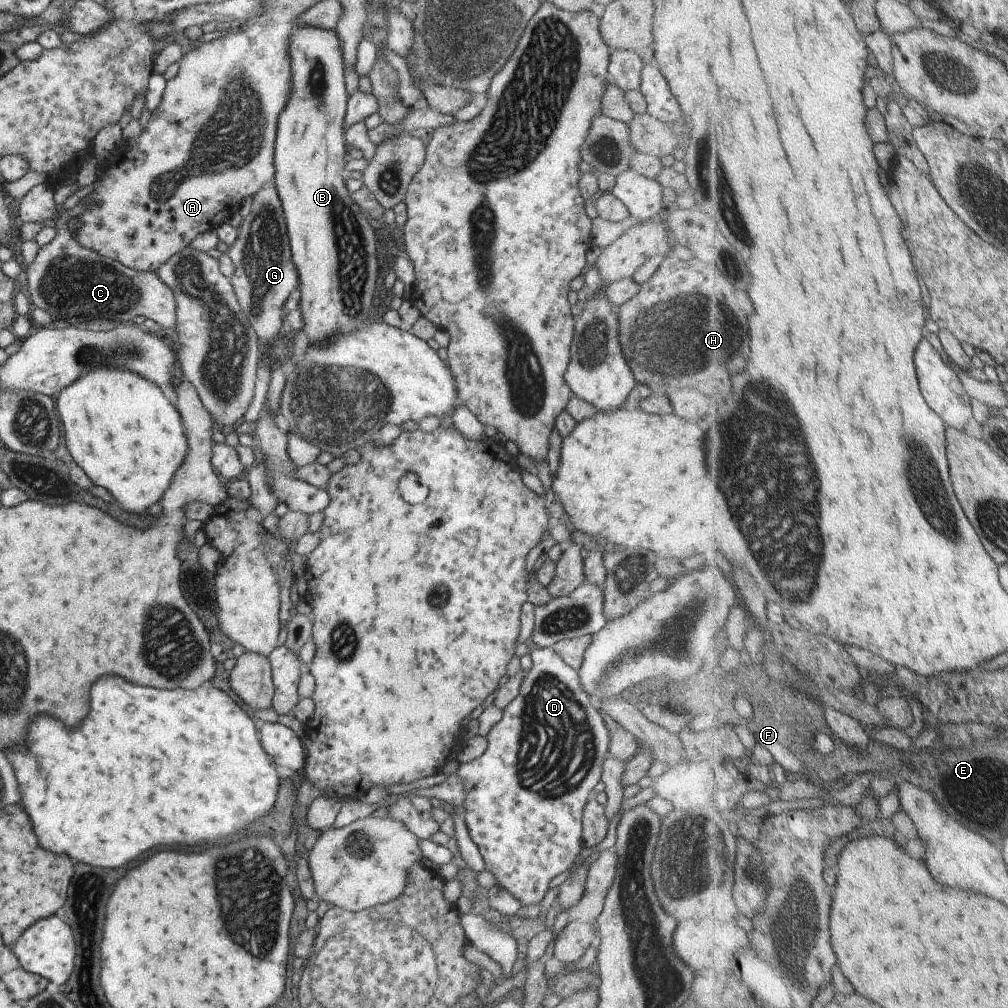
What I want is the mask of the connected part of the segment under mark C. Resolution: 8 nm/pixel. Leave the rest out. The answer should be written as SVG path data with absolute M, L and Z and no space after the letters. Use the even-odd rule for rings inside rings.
M88 196L80 199L72 208L61 213L55 220L57 234L51 242L38 247L37 254L25 267L25 282L31 295L31 304L44 310L52 320L65 320L70 325L87 322L91 318L109 318L122 323L133 321L135 316L153 320L161 327L174 328L174 296L155 272L136 271L119 264L98 252L78 244L66 229L71 216L95 206Z

